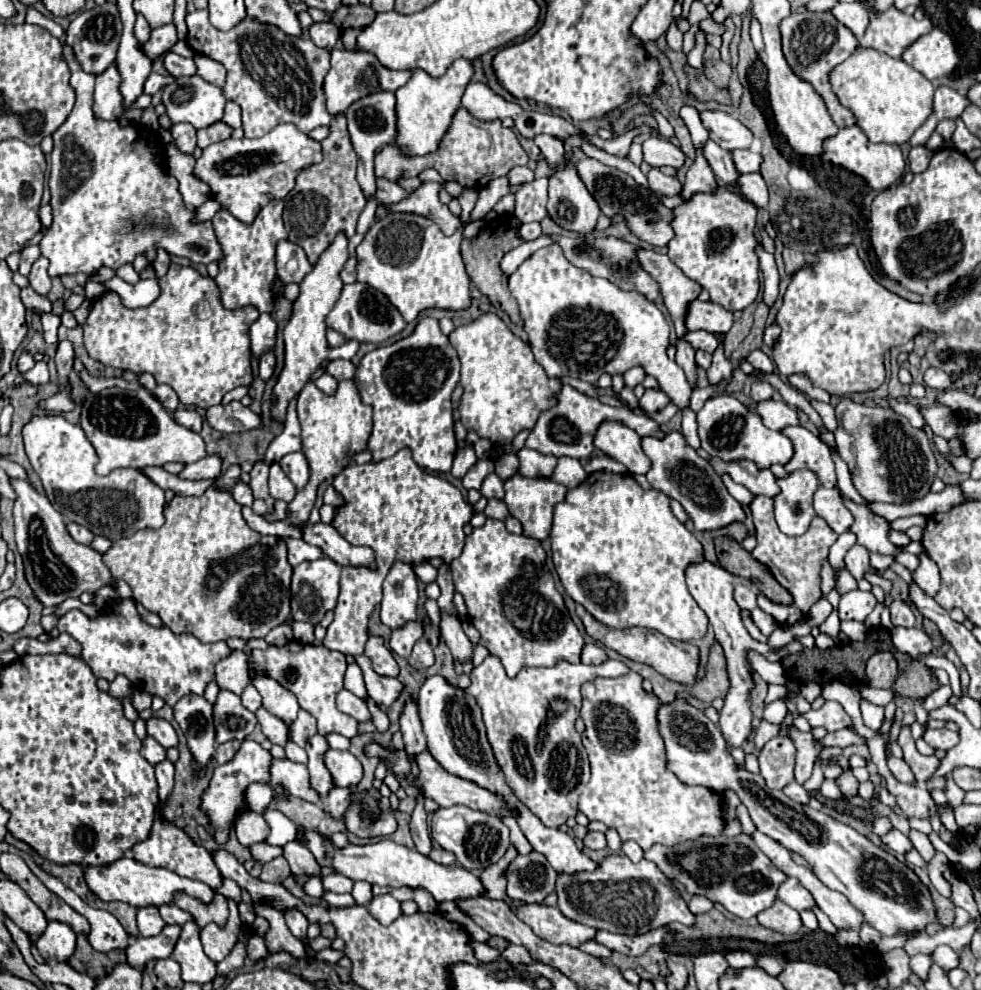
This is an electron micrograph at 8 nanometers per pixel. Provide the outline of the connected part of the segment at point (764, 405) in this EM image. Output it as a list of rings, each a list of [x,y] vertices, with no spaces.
[[[762,400],[756,406],[764,426],[772,428],[772,430],[782,430],[784,426],[792,426],[798,424],[798,416],[796,410],[790,408],[786,402],[776,402],[776,400]]]

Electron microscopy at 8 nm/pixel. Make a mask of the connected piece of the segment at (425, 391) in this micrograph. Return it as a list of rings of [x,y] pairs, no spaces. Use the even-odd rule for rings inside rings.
[[[422,318],[422,320],[416,324],[414,332],[412,332],[410,336],[406,336],[406,338],[402,338],[402,340],[390,344],[390,346],[380,346],[380,348],[376,348],[374,352],[366,354],[366,356],[362,358],[362,362],[358,364],[354,378],[356,378],[358,386],[360,386],[362,402],[366,402],[366,404],[370,404],[370,406],[374,408],[374,430],[372,430],[372,436],[370,436],[370,442],[368,442],[368,450],[374,454],[374,460],[372,460],[372,462],[390,458],[390,456],[394,456],[400,448],[410,448],[410,450],[412,450],[412,458],[414,458],[414,462],[416,462],[420,468],[424,468],[424,470],[434,470],[434,472],[448,472],[448,470],[450,470],[452,458],[454,458],[454,452],[456,452],[456,438],[454,438],[454,430],[452,430],[452,426],[454,426],[454,420],[452,420],[452,400],[450,400],[450,398],[452,398],[454,386],[460,382],[460,362],[458,362],[456,350],[454,350],[454,348],[450,346],[450,342],[448,342],[448,336],[442,334],[442,330],[440,330],[440,326],[438,326],[438,320],[434,320],[434,318]]]

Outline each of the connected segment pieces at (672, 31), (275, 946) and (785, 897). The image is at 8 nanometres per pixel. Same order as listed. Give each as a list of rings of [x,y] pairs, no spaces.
[[[674,18],[674,22],[670,24],[670,28],[666,32],[666,42],[674,50],[680,50],[680,46],[682,46],[682,32],[678,30],[678,18]]]
[[[254,904],[254,910],[256,910],[256,916],[264,916],[268,922],[270,922],[270,930],[268,934],[264,936],[266,940],[266,946],[270,952],[290,952],[294,958],[304,958],[304,944],[294,938],[284,922],[284,916],[280,910],[276,908],[266,908],[266,906],[260,906],[260,904]]]
[[[788,878],[778,886],[778,898],[794,910],[806,910],[814,906],[812,894],[796,878]]]

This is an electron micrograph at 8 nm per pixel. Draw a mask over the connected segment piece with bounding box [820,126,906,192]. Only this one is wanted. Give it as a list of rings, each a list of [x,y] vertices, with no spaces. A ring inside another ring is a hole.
[[[858,126],[840,128],[836,136],[826,138],[822,142],[822,154],[820,156],[822,156],[822,160],[828,160],[832,164],[838,164],[838,166],[862,176],[866,180],[866,184],[878,192],[896,184],[902,178],[904,168],[906,168],[906,160],[904,160],[904,154],[902,154],[898,144],[884,144],[884,142],[872,144],[866,140],[862,130],[858,130]]]

